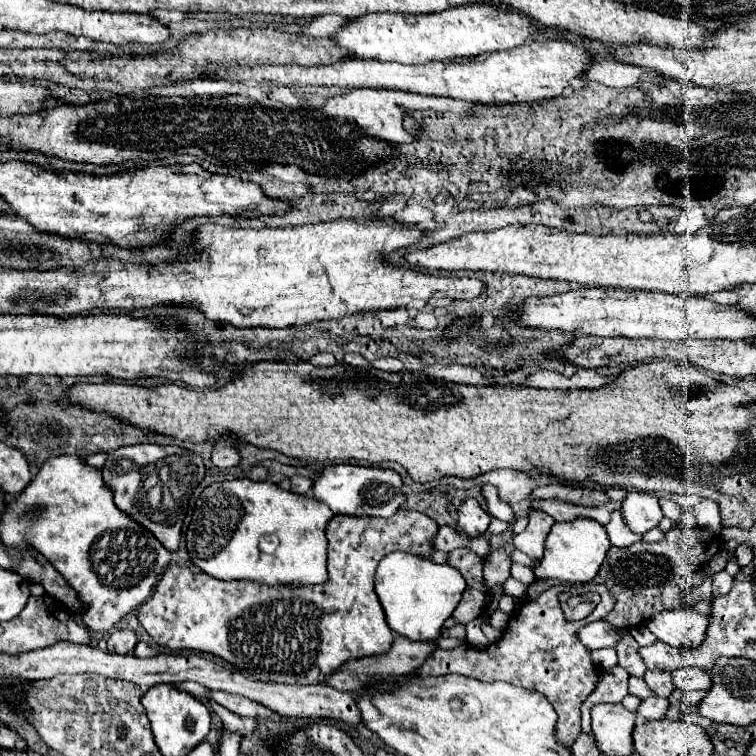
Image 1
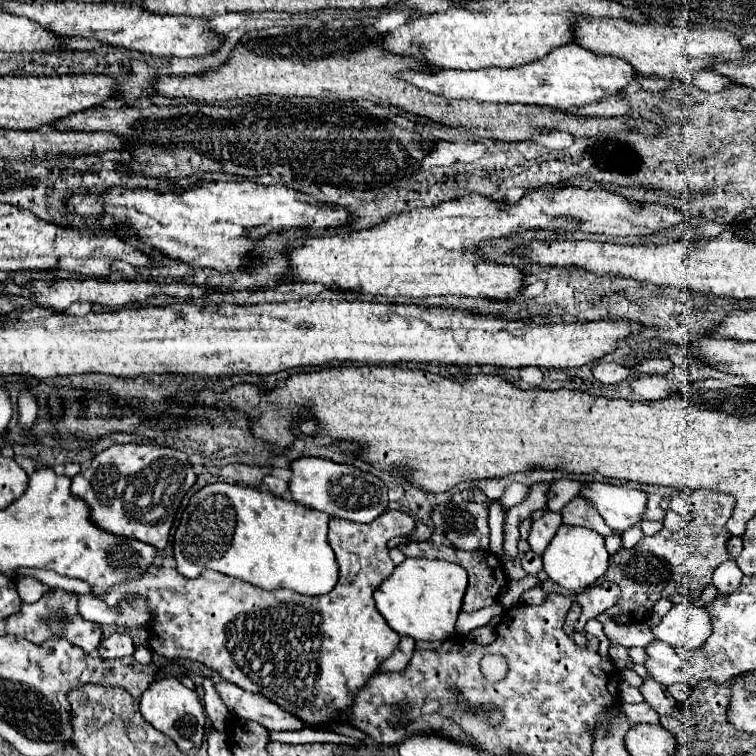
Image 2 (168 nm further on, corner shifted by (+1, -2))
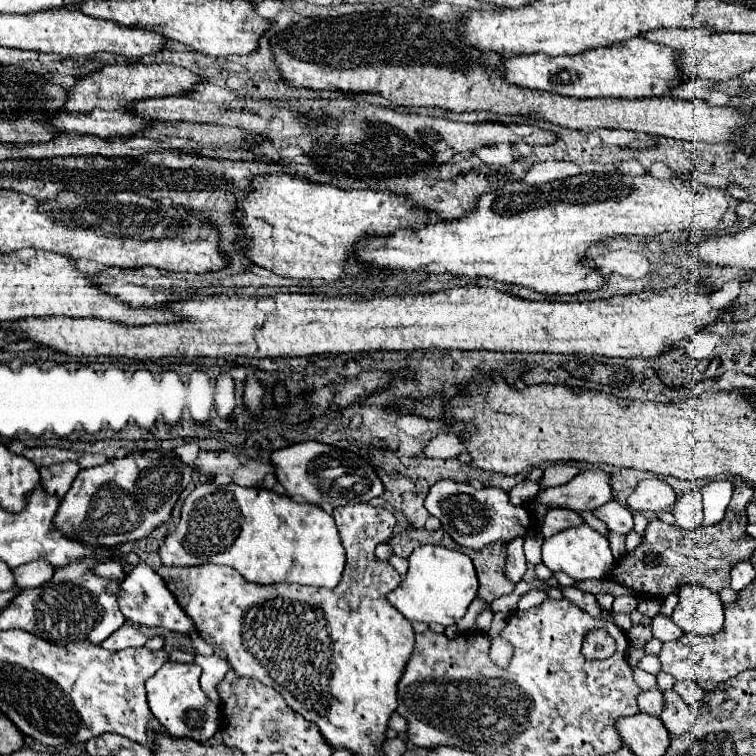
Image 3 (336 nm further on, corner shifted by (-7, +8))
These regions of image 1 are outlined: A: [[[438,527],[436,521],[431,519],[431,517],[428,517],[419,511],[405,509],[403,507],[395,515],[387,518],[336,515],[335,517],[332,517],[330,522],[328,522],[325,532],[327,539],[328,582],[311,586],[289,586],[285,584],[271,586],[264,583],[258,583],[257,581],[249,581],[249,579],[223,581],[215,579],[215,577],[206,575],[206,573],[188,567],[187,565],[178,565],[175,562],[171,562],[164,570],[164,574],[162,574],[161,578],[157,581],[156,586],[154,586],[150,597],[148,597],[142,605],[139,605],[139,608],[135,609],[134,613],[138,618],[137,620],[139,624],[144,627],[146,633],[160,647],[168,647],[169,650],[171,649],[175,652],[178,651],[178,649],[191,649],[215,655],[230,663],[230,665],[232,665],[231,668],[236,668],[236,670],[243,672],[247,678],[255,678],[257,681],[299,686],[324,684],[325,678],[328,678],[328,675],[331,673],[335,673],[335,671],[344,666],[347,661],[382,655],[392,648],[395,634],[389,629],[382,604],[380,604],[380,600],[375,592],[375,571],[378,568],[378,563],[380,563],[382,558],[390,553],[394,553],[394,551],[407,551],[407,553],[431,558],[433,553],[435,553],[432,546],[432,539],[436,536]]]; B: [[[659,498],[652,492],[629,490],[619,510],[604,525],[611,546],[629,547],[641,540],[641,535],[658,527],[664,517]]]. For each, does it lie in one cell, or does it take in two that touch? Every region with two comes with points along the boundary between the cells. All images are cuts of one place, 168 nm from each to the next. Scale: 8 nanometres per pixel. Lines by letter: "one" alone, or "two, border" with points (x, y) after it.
A: one
B: two, border (618, 511), (624, 525), (640, 536)

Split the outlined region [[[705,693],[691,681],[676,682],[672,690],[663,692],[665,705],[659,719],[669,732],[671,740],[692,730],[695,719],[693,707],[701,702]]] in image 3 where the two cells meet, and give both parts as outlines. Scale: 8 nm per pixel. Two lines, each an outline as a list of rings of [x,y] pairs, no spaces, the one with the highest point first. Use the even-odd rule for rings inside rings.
[[[691,681],[676,682],[675,686],[672,687],[672,690],[685,701],[686,705],[692,707],[701,702],[701,699],[703,699],[703,696],[706,693],[701,687],[699,687],[699,685],[696,685],[696,683]]]
[[[674,690],[664,691],[663,696],[665,705],[659,719],[669,732],[670,739],[676,739],[690,732],[695,719],[693,707],[686,705]]]

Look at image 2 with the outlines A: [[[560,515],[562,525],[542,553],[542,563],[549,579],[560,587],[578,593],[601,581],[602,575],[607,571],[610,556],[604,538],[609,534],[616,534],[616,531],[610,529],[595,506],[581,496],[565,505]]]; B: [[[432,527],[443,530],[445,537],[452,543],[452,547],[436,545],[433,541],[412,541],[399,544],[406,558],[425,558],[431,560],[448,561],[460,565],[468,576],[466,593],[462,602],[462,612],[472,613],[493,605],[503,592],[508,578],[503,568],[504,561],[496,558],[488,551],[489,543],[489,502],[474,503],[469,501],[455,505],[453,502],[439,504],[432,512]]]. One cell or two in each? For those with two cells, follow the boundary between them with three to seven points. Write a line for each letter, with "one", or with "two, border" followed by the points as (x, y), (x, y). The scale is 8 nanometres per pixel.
A: two, border (562, 524), (584, 526), (596, 530), (604, 537)
B: two, border (452, 547), (466, 550), (477, 548), (487, 550)

